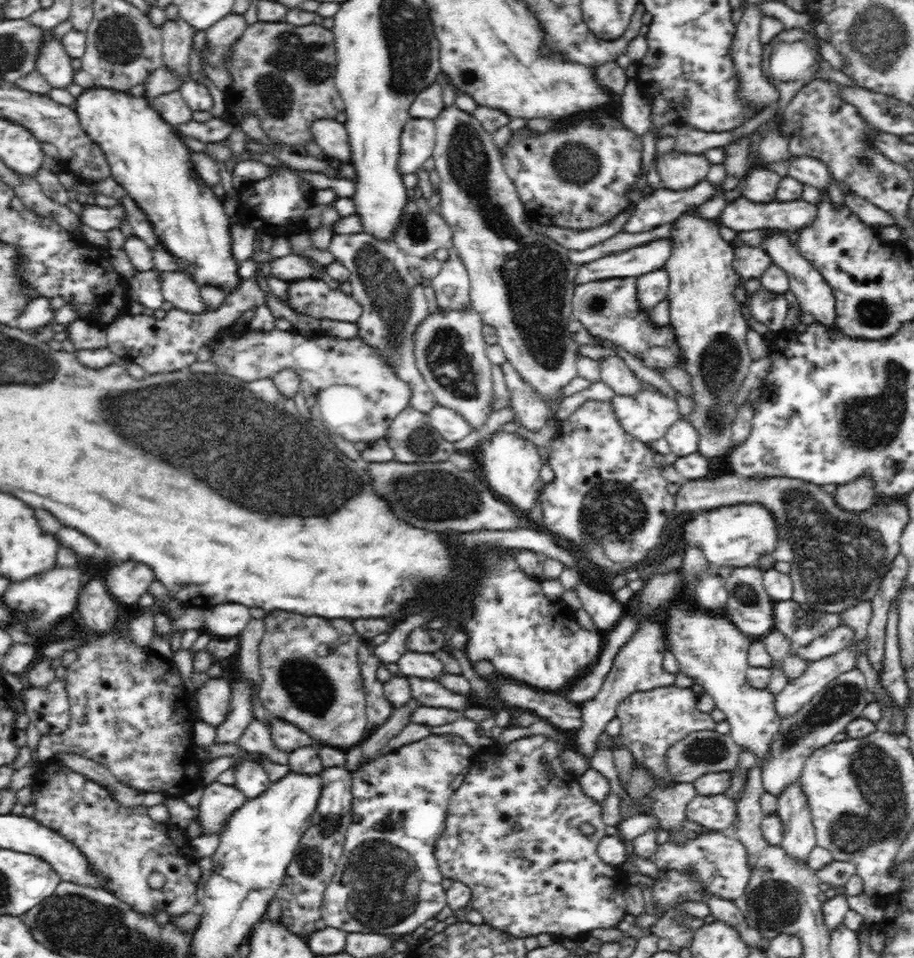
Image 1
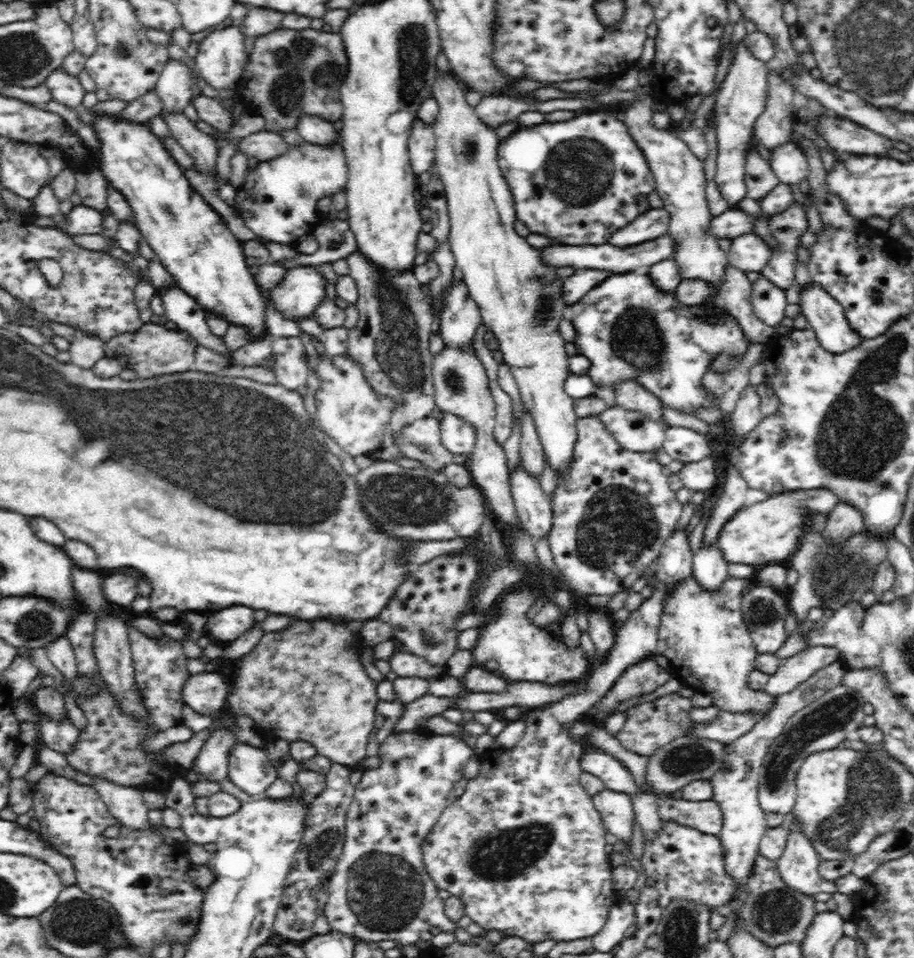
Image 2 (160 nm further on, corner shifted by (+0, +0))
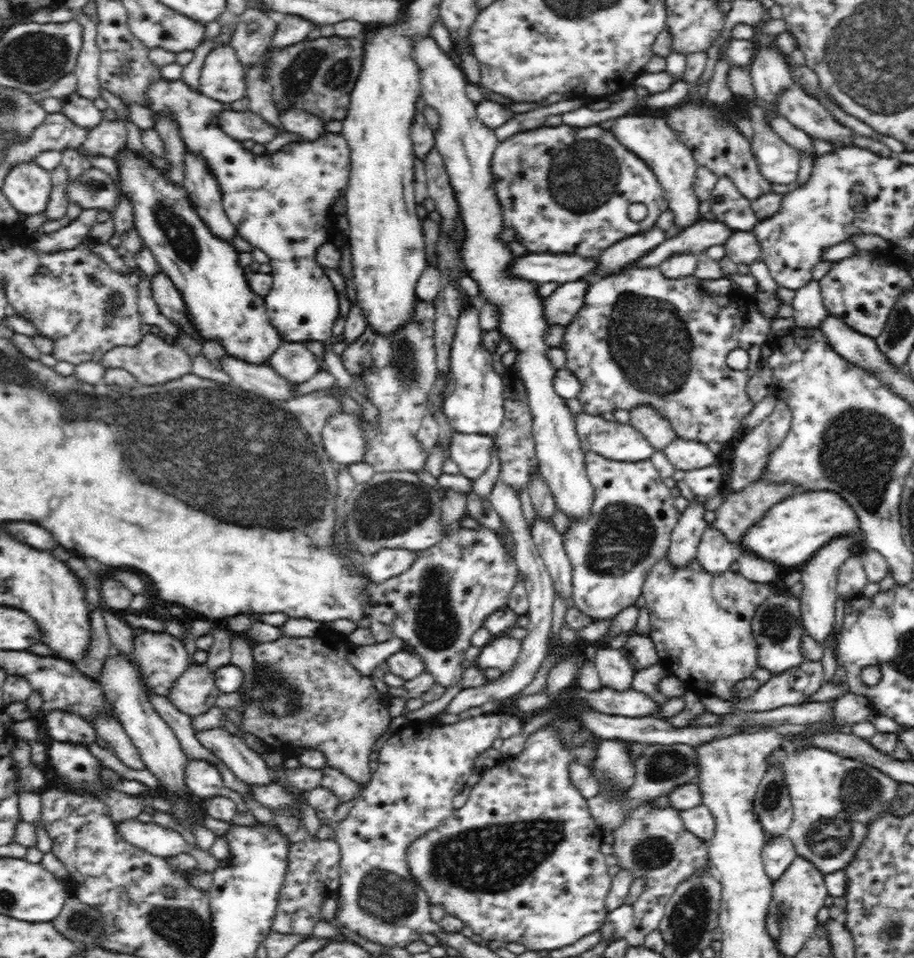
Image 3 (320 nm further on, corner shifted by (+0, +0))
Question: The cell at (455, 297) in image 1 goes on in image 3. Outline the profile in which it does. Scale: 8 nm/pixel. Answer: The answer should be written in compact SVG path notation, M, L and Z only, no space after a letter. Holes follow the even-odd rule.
M466 301L461 307L458 328L450 350L450 366L456 381L455 389L444 399L442 411L446 413L450 425L456 431L462 434L494 437L505 416L504 384L501 375L494 369L492 353L481 343L483 330L478 315L479 309L472 301Z

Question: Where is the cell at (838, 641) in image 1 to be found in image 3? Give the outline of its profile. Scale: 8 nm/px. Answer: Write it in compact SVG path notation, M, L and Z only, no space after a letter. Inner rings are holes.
M807 660L807 662L802 662L794 668L784 670L782 674L771 676L768 682L761 684L761 687L748 698L725 702L718 696L707 695L701 696L701 701L706 710L720 716L736 715L736 712L766 712L766 710L774 710L774 708L780 708L780 706L796 706L796 704L804 703L806 698L818 692L824 682L824 669L821 661Z

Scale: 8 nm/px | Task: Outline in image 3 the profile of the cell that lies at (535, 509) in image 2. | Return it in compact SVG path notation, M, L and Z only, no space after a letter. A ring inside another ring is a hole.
M538 515L530 530L534 544L538 547L538 552L542 555L552 579L555 594L570 600L572 569L566 558L566 551L562 547L560 533L556 531L552 522L546 523Z

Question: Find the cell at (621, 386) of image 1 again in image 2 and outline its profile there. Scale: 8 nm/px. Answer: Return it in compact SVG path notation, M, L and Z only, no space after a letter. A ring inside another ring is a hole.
M620 380L614 386L616 402L626 409L640 409L654 419L664 420L661 400L635 380Z

